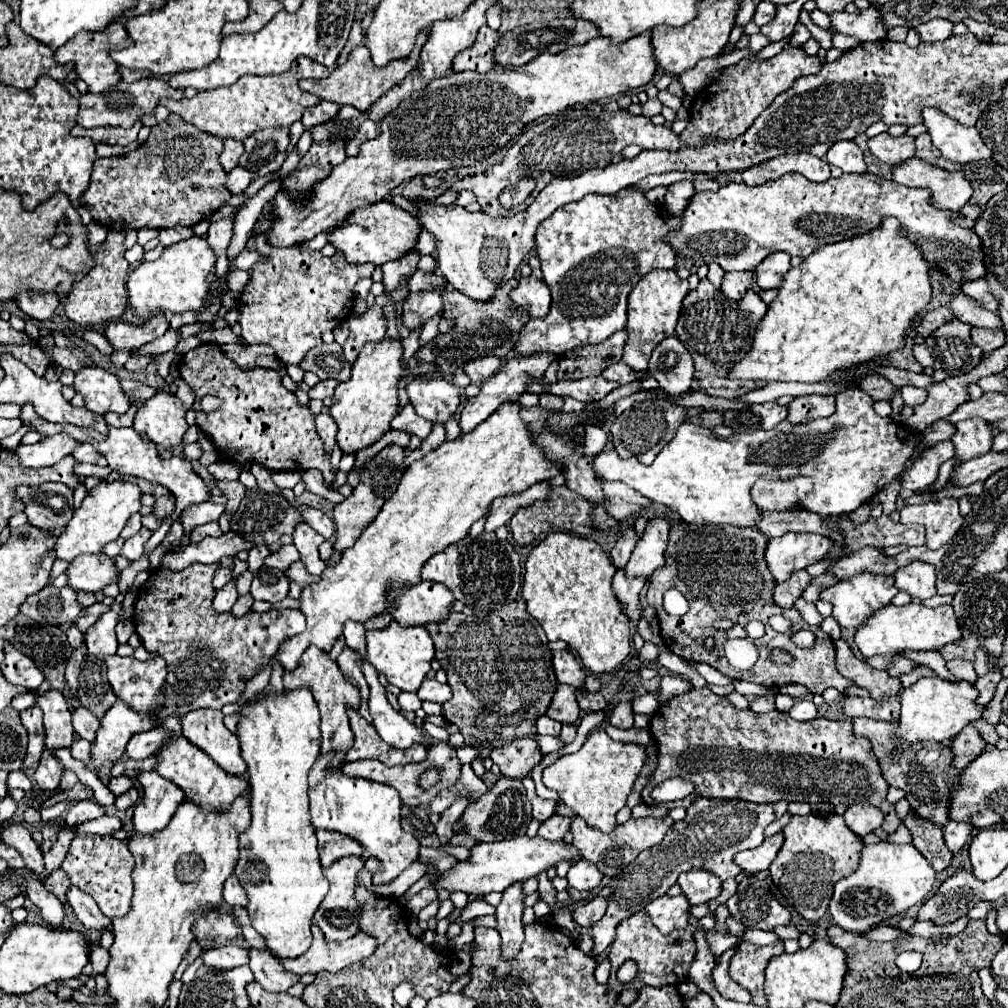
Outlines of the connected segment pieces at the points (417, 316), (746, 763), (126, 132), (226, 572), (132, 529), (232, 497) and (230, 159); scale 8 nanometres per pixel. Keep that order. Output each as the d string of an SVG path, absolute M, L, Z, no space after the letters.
M445 285L435 287L431 291L419 291L419 293L411 293L405 301L403 301L403 321L409 329L429 321L435 313L439 313L443 309L443 291Z
M703 687L677 695L667 705L659 707L659 711L653 715L649 729L657 741L659 765L641 793L647 805L658 805L669 810L680 807L680 800L667 803L655 801L651 797L651 791L655 785L659 785L669 777L683 777L691 781L695 785L697 795L703 797L741 799L753 803L777 803L777 801L803 801L803 803L825 801L833 805L869 803L885 813L883 829L887 833L893 833L901 825L895 807L885 799L889 785L881 775L879 761L871 749L871 743L867 737L853 735L851 719L845 721L813 719L801 723L781 711L767 711L757 715L751 709L733 707L727 697L719 697L711 693L707 687Z
M135 123L131 129L121 129L121 127L95 127L95 129L85 129L81 125L75 127L75 135L89 135L93 143L107 143L107 145L129 145L131 141L137 139L137 133L143 125Z
M222 567L217 571L212 581L212 585L213 588L215 589L215 592L217 592L227 582L230 581L232 577L232 570L233 570L232 567Z
M135 513L135 515L131 515L131 519L127 521L127 525L123 527L121 537L123 537L123 539L129 539L129 537L131 537L131 535L135 535L139 529L141 529L141 515L139 515L139 513Z
M221 481L219 483L219 489L223 489L225 491L225 497L227 497L227 507L225 507L225 513L219 519L219 525L221 525L223 531L229 531L229 521L233 517L233 513L237 511L241 499L245 497L247 487L241 481Z
M235 139L223 141L223 151L219 155L219 161L223 163L223 169L229 173L233 167L237 167L237 159L243 153L243 143L235 143Z

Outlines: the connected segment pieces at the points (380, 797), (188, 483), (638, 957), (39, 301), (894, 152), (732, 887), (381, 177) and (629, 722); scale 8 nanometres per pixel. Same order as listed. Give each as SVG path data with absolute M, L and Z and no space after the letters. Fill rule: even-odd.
M319 755L308 775L311 822L315 829L339 831L357 839L367 853L381 859L383 871L373 877L375 885L391 883L403 869L419 859L419 841L401 829L401 797L389 785L347 777L343 771L327 769L333 755Z
M109 427L109 435L107 437L101 437L99 443L95 443L95 447L105 455L109 467L115 471L115 473L123 473L123 475L133 475L133 477L139 477L139 479L147 479L151 483L159 483L163 487L167 487L173 497L175 497L175 511L165 519L165 523L151 535L151 539L145 543L145 553L151 553L163 539L165 535L169 533L173 521L181 515L181 511L187 507L187 505L193 505L193 503L201 503L201 501L209 501L211 499L211 493L209 493L209 487L207 483L193 471L191 467L191 461L183 459L183 457L169 457L169 459L159 459L159 453L155 449L153 443L147 443L147 439L143 439L143 435L137 435L131 427L125 429L115 429L115 427Z
M639 911L635 915L631 915L629 919L625 919L619 927L617 927L617 937L609 947L609 955L607 955L609 963L611 963L611 977L609 977L609 987L623 991L627 987L659 987L659 985L675 985L681 983L689 977L689 965L695 959L695 947L693 947L693 937L687 931L675 931L669 935L663 935L657 931L657 927L651 923L651 919L647 917L645 911ZM625 961L635 961L637 963L637 977L631 983L621 983L617 979L617 969L625 963Z
M19 295L17 299L19 309L37 321L49 319L59 303L61 303L59 295Z
M881 133L873 139L869 139L869 151L883 163L895 167L903 165L911 157L915 157L915 137L901 135L891 137L889 133Z
M727 879L727 881L723 881L723 893L713 901L713 911L715 911L717 905L721 905L723 901L727 901L731 895L735 895L735 891L737 891L737 881L735 881L735 879Z
M645 31L645 35L639 35L639 39L629 39L627 43L623 43L623 47L615 47L609 39L595 37L587 41L585 45L569 47L557 55L541 53L539 57L535 57L531 63L523 67L495 67L485 75L467 71L467 73L455 73L449 77L433 79L425 89L415 91L411 99L405 99L397 107L397 111L383 117L381 133L375 139L363 143L357 157L347 157L341 165L337 165L335 171L331 171L331 175L319 187L315 187L315 199L311 199L307 207L295 207L295 203L291 203L287 195L279 193L275 197L277 221L267 233L269 243L279 245L279 247L291 247L299 241L309 241L317 233L341 223L355 209L387 199L387 193L391 193L403 181L409 181L417 175L435 175L437 171L467 167L489 157L497 149L509 145L523 131L527 123L543 115L555 115L575 103L599 101L599 99L615 97L625 91L647 85L659 67L655 63L651 35L653 35L651 31Z
M623 701L615 707L615 711L611 713L609 717L609 723L613 727L619 727L619 729L629 729L633 727L633 709L631 709L631 701Z

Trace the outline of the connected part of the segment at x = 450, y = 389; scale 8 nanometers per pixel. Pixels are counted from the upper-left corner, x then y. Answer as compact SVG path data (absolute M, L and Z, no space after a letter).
M413 379L407 385L407 393L415 413L431 423L447 423L455 415L461 401L459 387L445 379Z

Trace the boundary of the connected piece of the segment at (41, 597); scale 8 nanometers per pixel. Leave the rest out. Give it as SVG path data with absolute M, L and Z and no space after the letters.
M47 585L39 593L31 595L25 603L21 613L31 619L41 619L43 623L51 625L65 625L73 623L79 617L81 605L75 599L75 591L71 587L53 587Z

